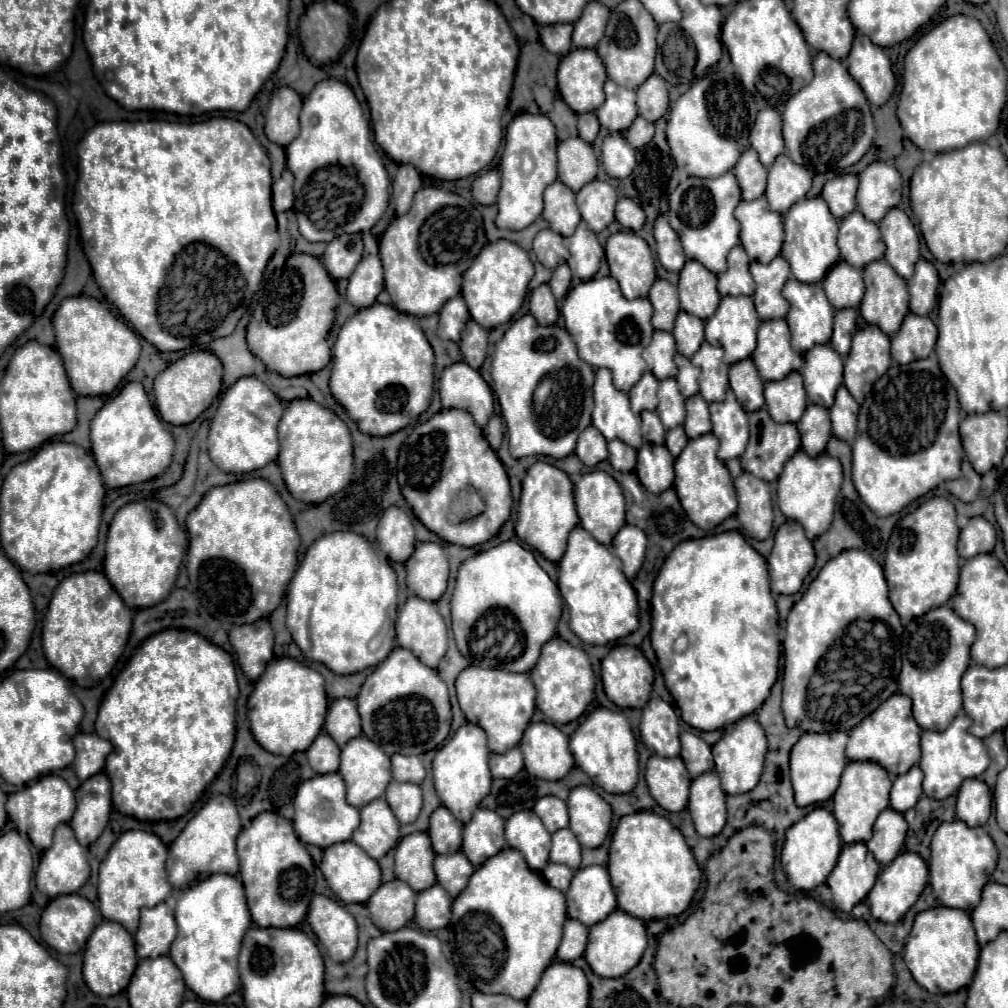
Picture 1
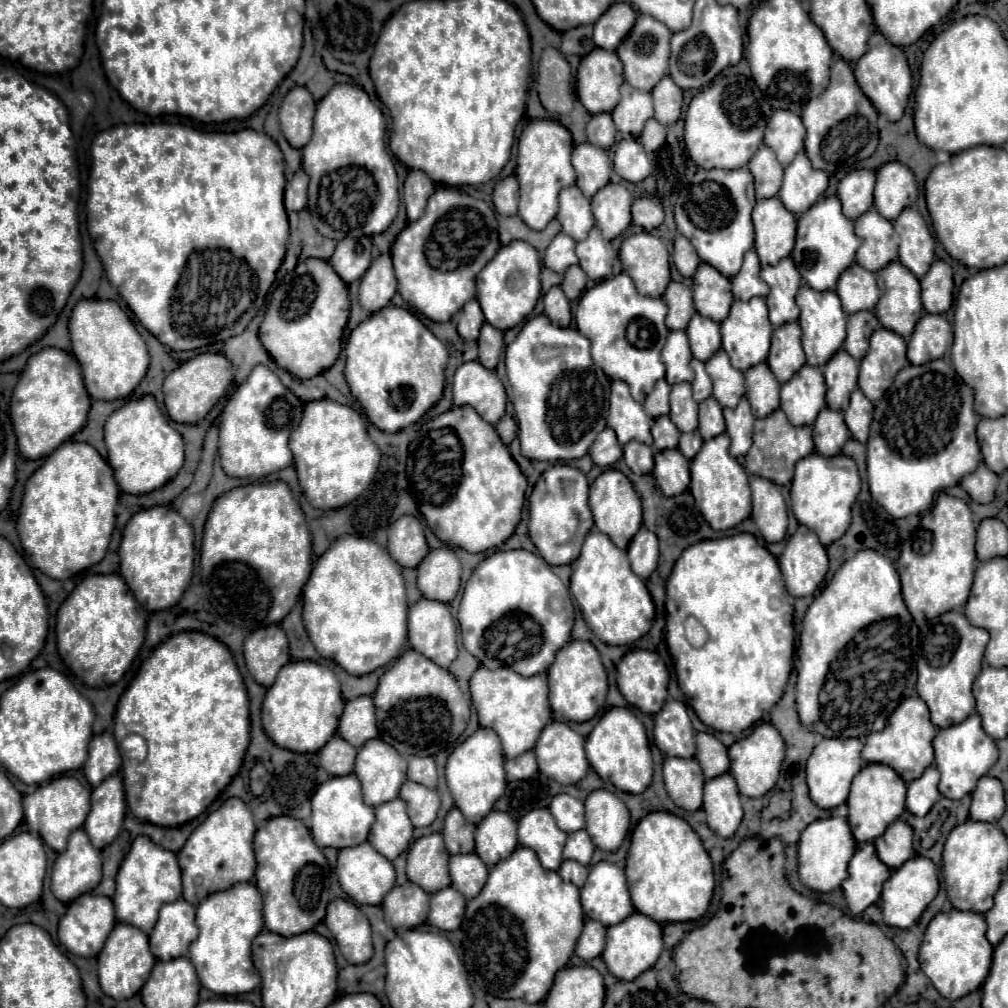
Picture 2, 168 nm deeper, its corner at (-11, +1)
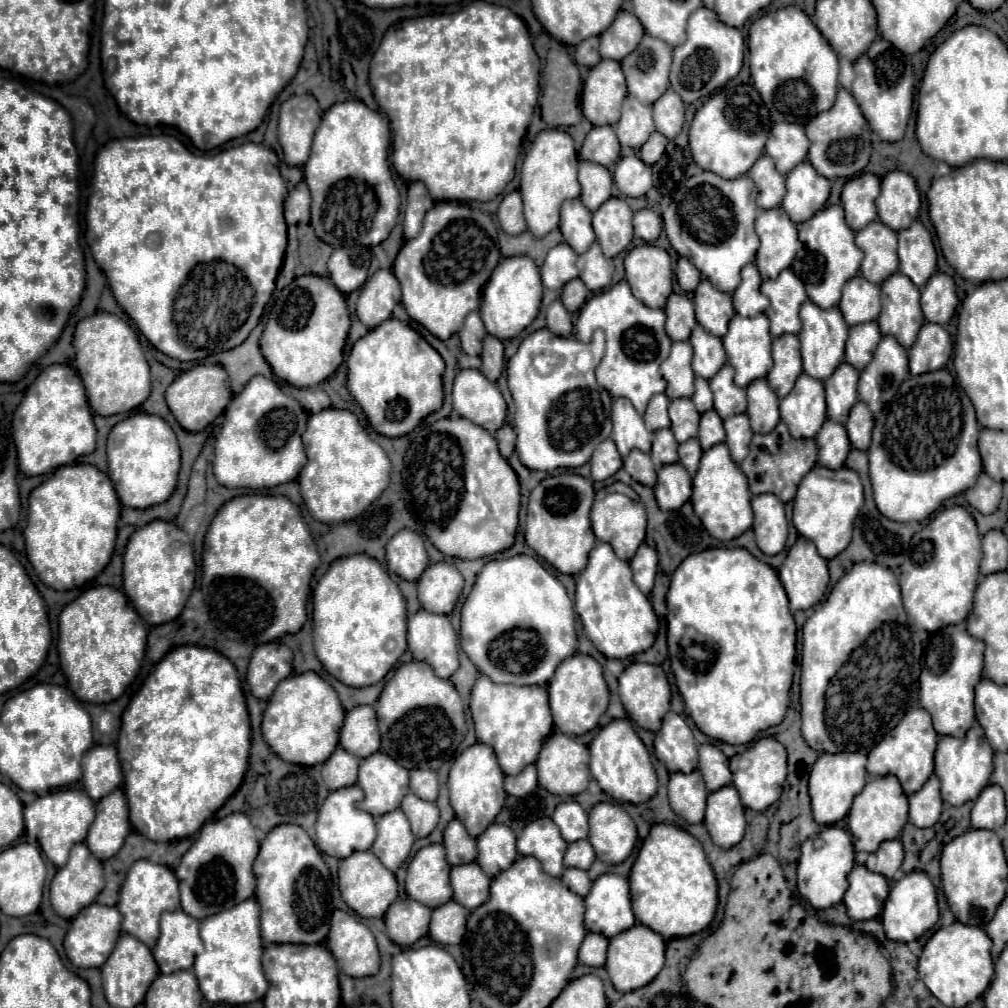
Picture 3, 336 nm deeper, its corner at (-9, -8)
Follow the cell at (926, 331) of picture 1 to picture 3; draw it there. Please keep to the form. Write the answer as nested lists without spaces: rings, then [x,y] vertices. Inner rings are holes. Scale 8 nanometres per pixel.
[[[925,322],[917,334],[917,342],[909,348],[911,376],[945,368],[951,352],[953,352],[953,342],[949,332],[939,324]]]

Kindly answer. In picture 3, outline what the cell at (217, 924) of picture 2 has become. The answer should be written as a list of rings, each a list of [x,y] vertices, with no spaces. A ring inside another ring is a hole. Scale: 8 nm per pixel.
[[[255,898],[201,920],[201,940],[205,950],[195,958],[193,972],[203,996],[209,1002],[239,1006],[265,996],[269,982],[261,966],[263,940],[259,930],[259,904]]]

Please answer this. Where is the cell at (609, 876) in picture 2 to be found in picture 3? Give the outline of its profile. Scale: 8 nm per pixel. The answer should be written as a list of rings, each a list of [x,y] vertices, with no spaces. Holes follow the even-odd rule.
[[[619,874],[599,876],[593,882],[589,896],[585,896],[585,908],[585,928],[607,938],[613,938],[635,924],[629,880]]]

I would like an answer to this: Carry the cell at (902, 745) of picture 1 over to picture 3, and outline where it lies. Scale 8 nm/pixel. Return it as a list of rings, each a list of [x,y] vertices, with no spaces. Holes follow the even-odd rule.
[[[913,708],[905,714],[905,720],[901,720],[901,724],[897,724],[897,728],[893,728],[893,732],[889,732],[889,736],[885,736],[885,740],[881,740],[881,744],[877,744],[877,748],[869,752],[867,772],[871,776],[897,776],[903,792],[909,796],[917,792],[933,774],[933,754],[937,738],[939,736],[931,724],[929,712],[925,712],[923,708]]]

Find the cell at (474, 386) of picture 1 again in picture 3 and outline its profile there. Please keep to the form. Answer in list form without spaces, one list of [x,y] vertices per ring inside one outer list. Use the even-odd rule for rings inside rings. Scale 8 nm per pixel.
[[[461,370],[455,378],[455,386],[453,386],[453,410],[471,420],[477,426],[483,426],[487,432],[495,434],[497,428],[501,428],[505,424],[505,414],[507,414],[507,404],[505,398],[501,396],[499,388],[495,382],[487,380],[479,370]]]

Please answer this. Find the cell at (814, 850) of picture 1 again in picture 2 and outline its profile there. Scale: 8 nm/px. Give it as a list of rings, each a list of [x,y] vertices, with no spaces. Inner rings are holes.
[[[825,817],[811,823],[799,839],[799,879],[805,887],[813,891],[833,891],[841,885],[841,881],[847,877],[847,863],[851,861],[851,855],[855,851],[855,839],[851,835],[849,823],[845,817]]]

